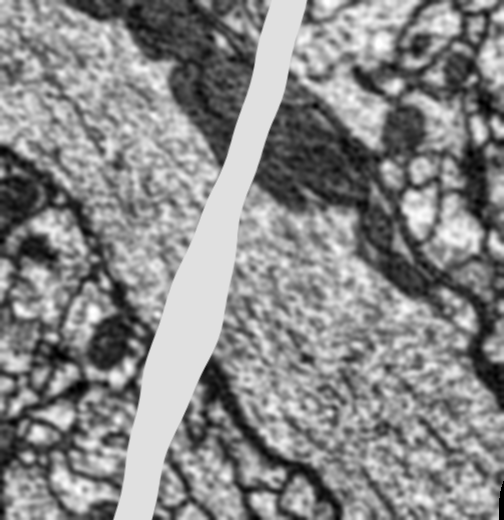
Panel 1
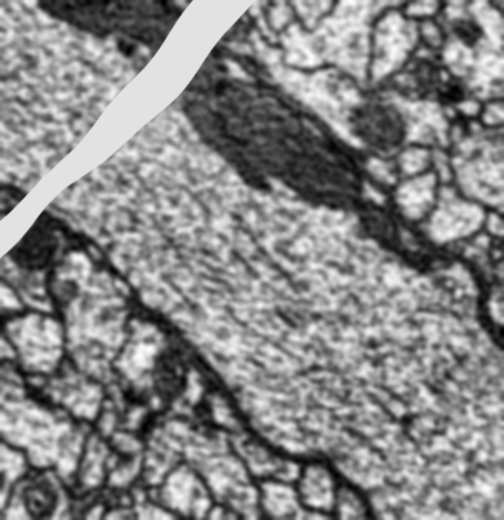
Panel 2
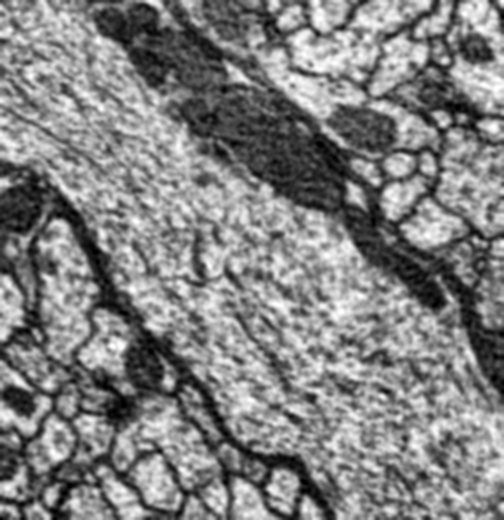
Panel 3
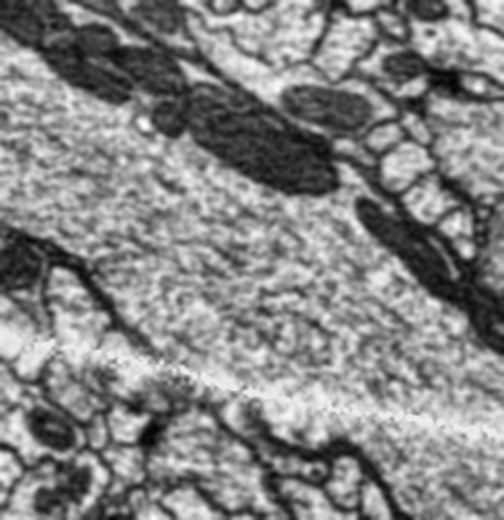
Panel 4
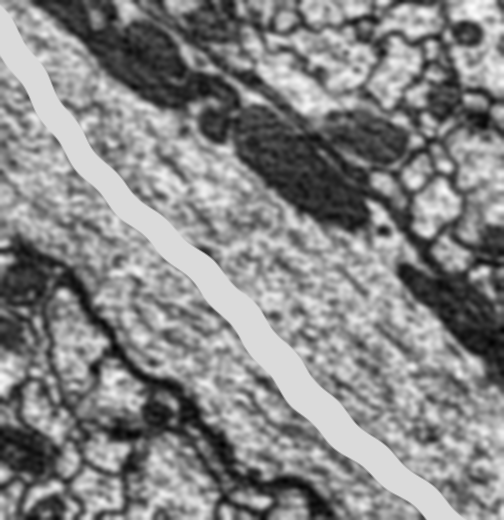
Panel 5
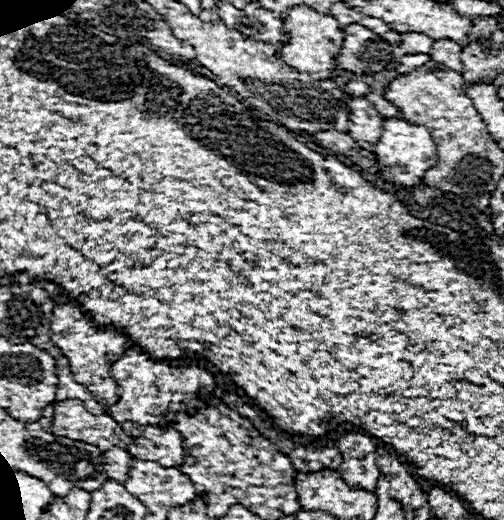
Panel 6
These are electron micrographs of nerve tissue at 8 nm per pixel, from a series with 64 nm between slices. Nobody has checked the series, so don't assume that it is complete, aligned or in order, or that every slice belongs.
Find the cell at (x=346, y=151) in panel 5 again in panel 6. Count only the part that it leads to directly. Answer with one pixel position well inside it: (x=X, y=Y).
(x=254, y=69)

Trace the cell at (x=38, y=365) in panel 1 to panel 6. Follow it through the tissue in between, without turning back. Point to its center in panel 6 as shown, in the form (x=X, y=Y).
(x=118, y=462)

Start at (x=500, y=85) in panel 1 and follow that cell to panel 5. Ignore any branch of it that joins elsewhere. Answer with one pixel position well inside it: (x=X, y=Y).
(x=476, y=25)

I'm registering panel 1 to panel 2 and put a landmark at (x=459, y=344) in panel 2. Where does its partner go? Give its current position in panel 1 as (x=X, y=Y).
(x=444, y=370)

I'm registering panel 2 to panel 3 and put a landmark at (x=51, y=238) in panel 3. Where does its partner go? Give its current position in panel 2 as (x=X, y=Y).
(x=72, y=271)

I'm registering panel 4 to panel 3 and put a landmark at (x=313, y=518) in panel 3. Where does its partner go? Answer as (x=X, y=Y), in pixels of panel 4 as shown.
(x=378, y=505)

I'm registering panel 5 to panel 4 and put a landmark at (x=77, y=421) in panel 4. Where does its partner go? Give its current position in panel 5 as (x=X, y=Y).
(x=52, y=447)

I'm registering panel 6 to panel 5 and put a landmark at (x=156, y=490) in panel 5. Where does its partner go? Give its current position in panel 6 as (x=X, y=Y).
(x=227, y=480)

